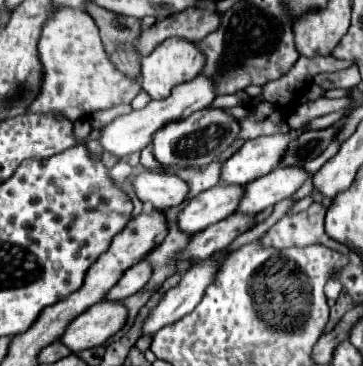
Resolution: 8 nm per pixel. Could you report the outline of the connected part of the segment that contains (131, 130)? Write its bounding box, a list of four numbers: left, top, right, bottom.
[100,74,216,158]

